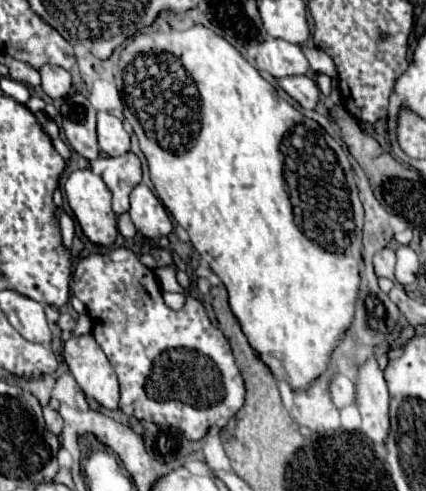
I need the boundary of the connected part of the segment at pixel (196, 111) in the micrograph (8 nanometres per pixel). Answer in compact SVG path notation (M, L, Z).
M195 24L187 30L147 32L135 34L121 50L121 58L113 68L115 84L123 100L123 114L133 126L139 146L147 158L151 182L171 216L187 230L189 240L197 254L211 266L229 292L229 306L237 316L247 340L259 352L261 360L271 368L277 380L285 380L293 390L305 390L311 378L327 370L329 356L343 338L355 314L355 298L359 290L359 260L361 260L361 228L363 206L357 196L353 168L345 150L311 118L305 118L297 108L283 100L277 90L261 78L261 74L231 46L225 38L217 36L207 26Z

